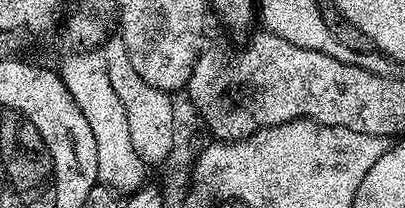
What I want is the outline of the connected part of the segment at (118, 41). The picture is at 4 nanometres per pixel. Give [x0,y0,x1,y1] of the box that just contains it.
[101,34,173,166]

